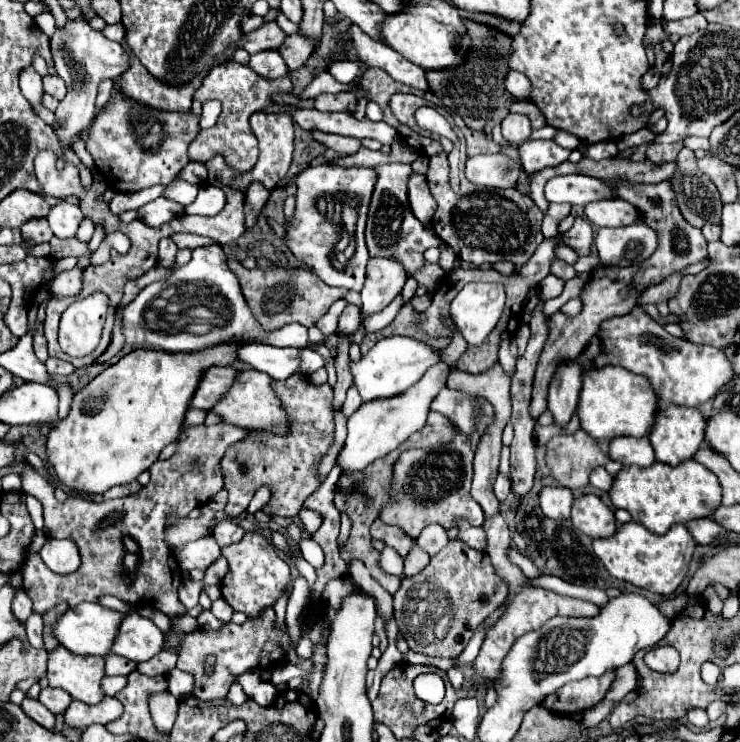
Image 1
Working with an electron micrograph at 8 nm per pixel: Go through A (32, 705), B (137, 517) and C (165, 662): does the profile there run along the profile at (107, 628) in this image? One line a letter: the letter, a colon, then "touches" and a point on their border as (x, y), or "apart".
A: apart
B: touches (83, 601)
C: apart

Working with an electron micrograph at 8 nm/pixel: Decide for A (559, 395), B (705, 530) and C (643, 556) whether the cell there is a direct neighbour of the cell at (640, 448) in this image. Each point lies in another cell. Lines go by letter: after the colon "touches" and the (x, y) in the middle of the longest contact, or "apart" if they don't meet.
A: apart
B: apart
C: apart

